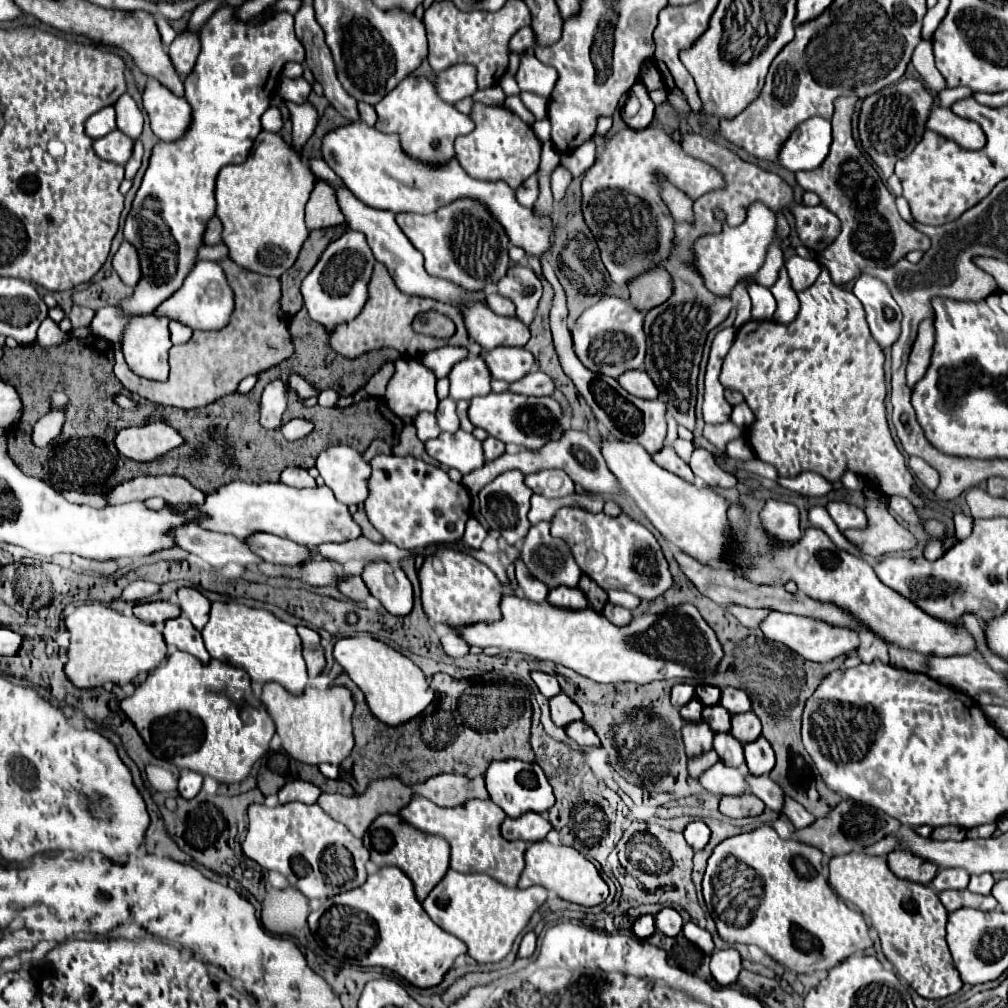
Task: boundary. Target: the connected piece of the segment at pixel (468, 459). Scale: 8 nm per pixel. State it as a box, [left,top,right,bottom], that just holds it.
[426,429,484,475]

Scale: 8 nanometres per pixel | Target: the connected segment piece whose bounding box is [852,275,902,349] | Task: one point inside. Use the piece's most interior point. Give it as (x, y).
(883, 316)

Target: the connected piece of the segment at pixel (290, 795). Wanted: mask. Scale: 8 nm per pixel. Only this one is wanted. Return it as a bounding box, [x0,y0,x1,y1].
[278,781,320,805]

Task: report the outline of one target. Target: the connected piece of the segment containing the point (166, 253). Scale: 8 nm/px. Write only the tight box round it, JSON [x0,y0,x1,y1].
[118,7,304,315]

